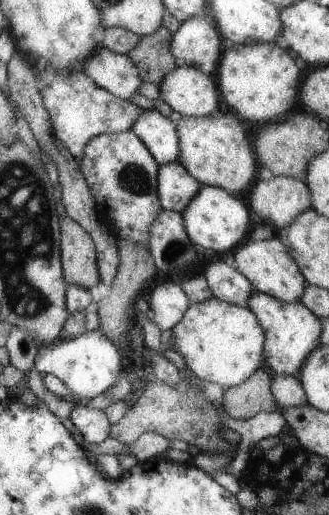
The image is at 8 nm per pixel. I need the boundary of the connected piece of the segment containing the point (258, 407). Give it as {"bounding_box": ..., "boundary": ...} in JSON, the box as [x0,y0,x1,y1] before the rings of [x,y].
{"bounding_box":[222,366,279,419],"boundary":[[[266,366],[257,368],[239,385],[222,391],[222,409],[233,419],[249,419],[260,411],[279,410],[270,390],[271,377]]]}

